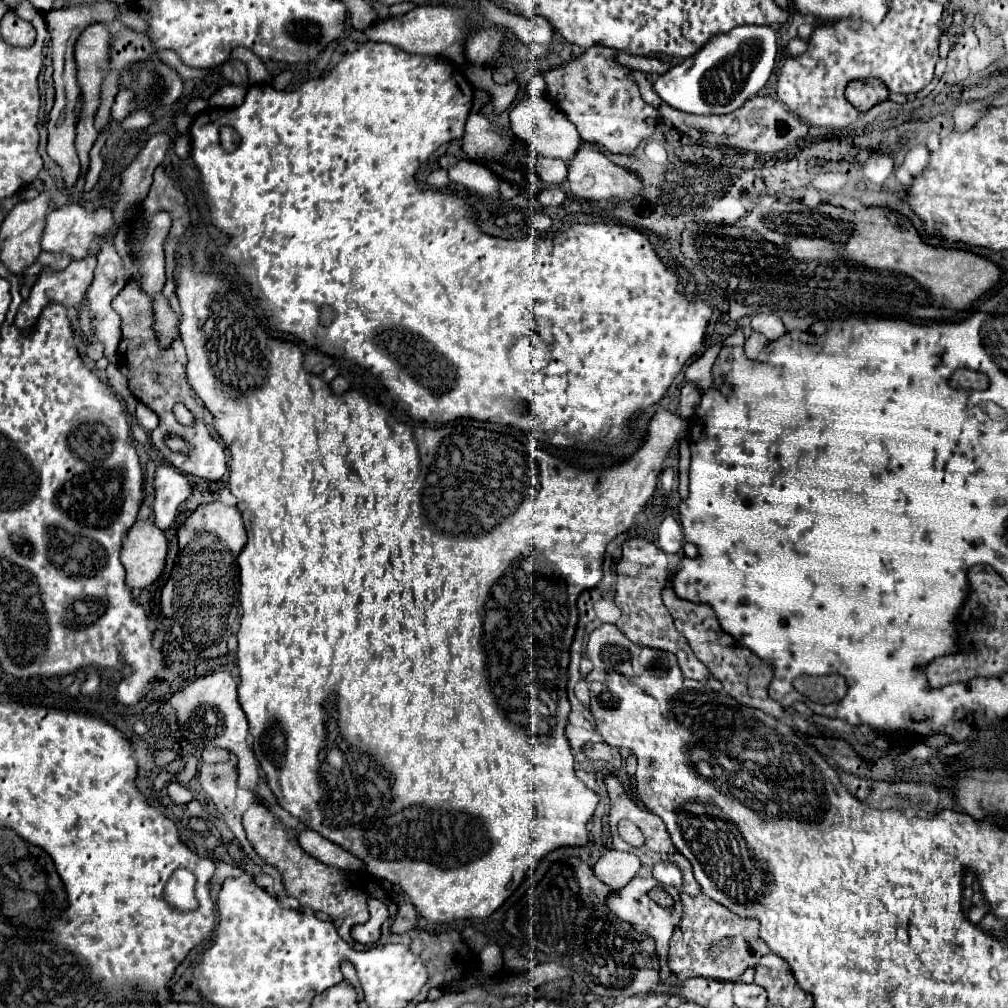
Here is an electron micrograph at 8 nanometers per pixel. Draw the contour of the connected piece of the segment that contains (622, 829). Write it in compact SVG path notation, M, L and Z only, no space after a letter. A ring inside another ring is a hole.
M621 820L621 822L619 822L619 834L621 834L621 838L623 838L625 842L629 842L631 846L643 846L643 834L641 834L641 830L639 830L633 822Z

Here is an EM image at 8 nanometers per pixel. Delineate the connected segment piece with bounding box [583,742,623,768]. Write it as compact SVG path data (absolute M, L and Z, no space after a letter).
M589 742L589 744L583 746L583 750L585 750L585 754L587 754L591 760L603 760L603 762L609 762L609 764L613 764L615 768L619 768L621 762L623 762L619 750L613 748L613 746L609 746L609 744L605 744L605 742L599 742L599 744Z

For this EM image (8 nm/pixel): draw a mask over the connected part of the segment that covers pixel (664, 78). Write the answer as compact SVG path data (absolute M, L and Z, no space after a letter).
M737 26L727 34L717 34L709 44L705 44L695 56L685 58L681 64L669 68L665 74L655 78L655 92L673 108L687 112L687 114L731 114L745 104L747 98L757 94L769 80L777 56L777 36L771 26Z

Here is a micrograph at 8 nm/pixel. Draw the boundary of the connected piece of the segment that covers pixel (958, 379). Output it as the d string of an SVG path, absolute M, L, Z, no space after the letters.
M958 369L952 375L949 384L957 389L965 390L985 390L989 386L989 379L986 375L982 373L968 370L968 369Z

